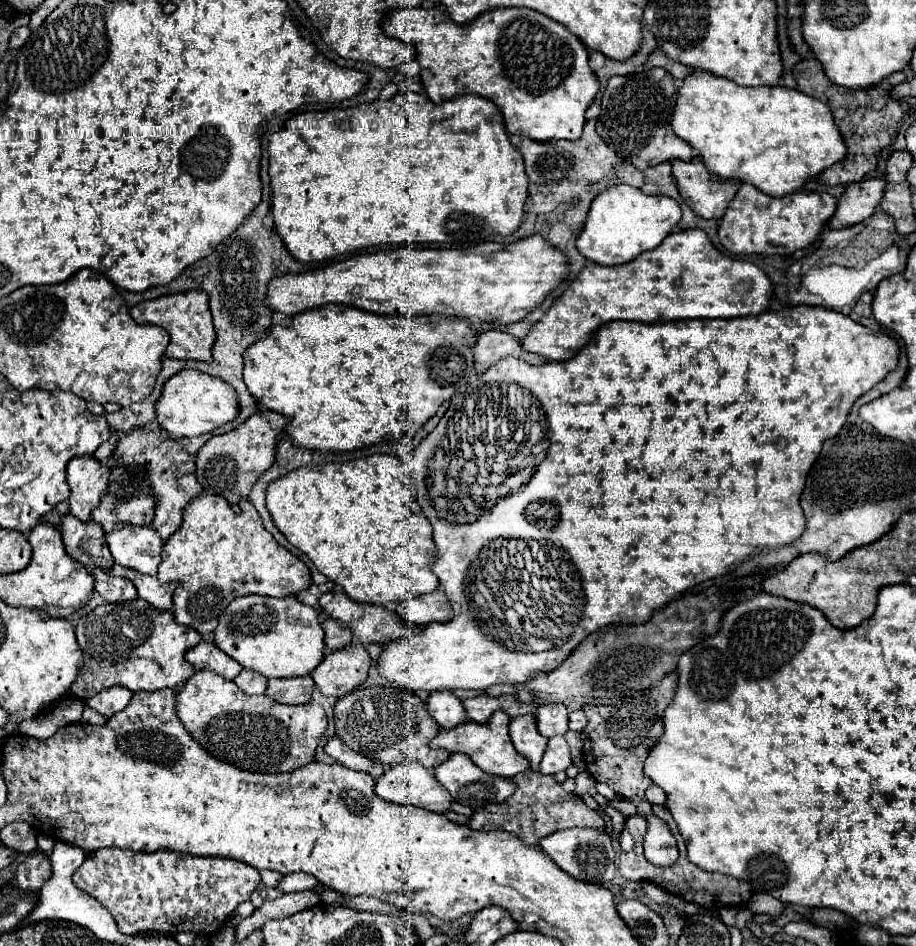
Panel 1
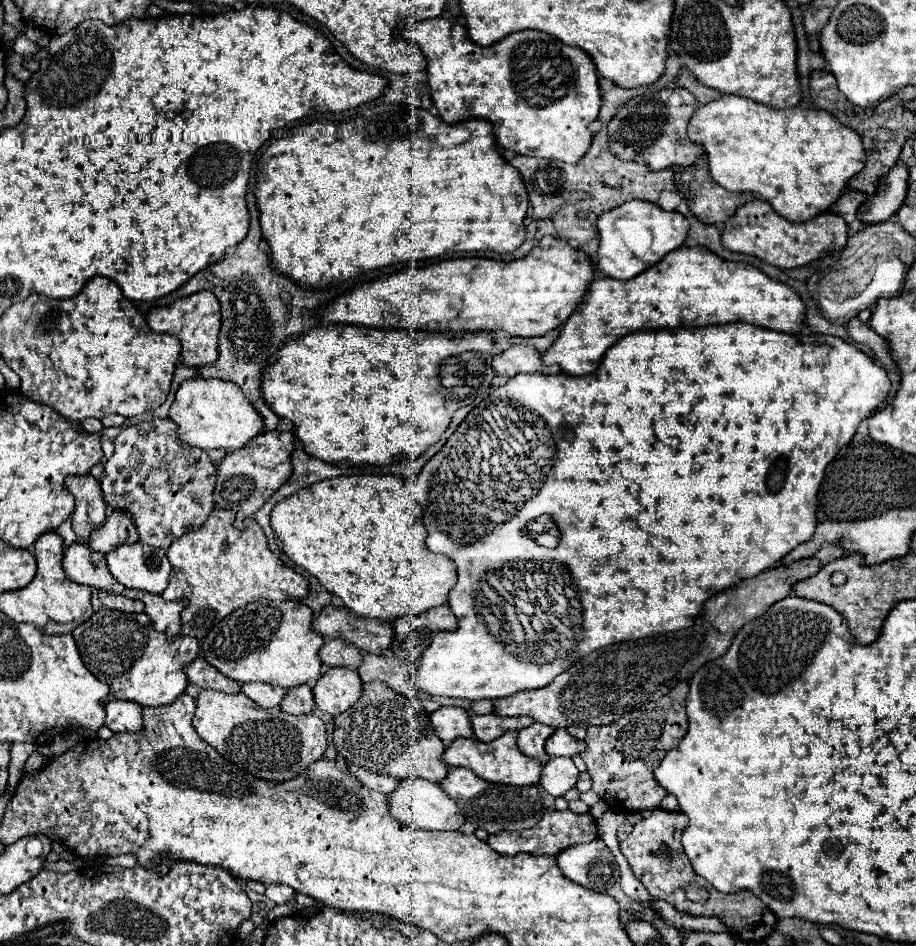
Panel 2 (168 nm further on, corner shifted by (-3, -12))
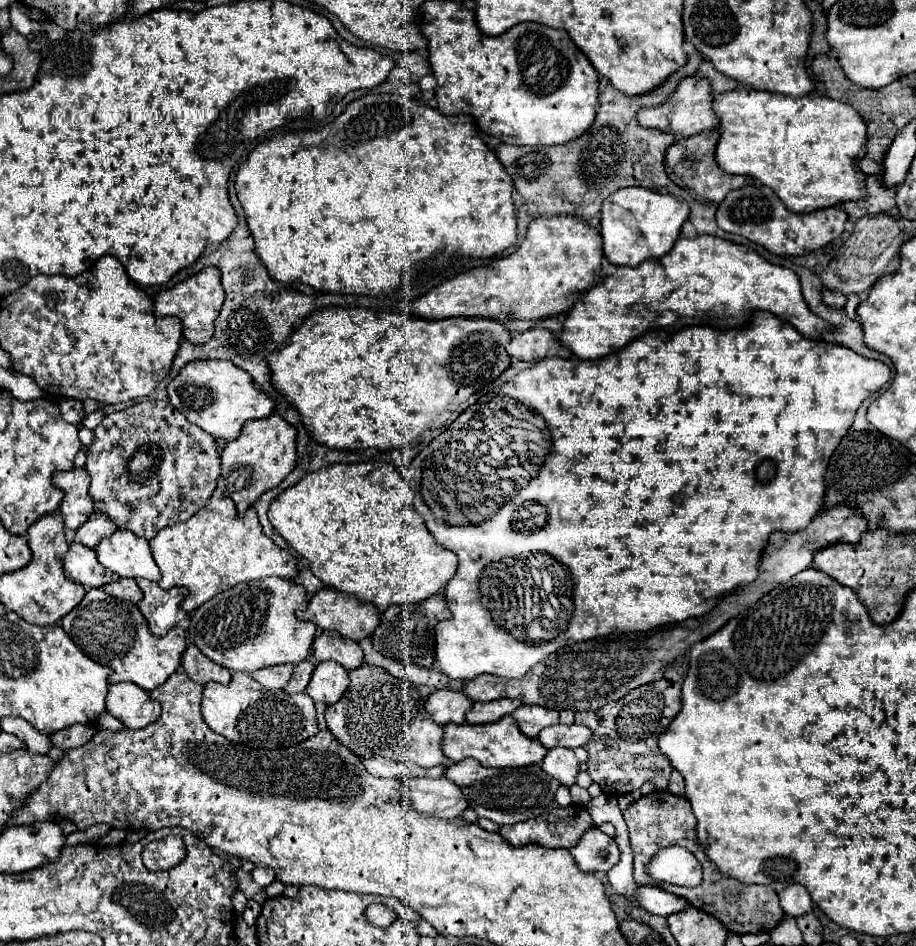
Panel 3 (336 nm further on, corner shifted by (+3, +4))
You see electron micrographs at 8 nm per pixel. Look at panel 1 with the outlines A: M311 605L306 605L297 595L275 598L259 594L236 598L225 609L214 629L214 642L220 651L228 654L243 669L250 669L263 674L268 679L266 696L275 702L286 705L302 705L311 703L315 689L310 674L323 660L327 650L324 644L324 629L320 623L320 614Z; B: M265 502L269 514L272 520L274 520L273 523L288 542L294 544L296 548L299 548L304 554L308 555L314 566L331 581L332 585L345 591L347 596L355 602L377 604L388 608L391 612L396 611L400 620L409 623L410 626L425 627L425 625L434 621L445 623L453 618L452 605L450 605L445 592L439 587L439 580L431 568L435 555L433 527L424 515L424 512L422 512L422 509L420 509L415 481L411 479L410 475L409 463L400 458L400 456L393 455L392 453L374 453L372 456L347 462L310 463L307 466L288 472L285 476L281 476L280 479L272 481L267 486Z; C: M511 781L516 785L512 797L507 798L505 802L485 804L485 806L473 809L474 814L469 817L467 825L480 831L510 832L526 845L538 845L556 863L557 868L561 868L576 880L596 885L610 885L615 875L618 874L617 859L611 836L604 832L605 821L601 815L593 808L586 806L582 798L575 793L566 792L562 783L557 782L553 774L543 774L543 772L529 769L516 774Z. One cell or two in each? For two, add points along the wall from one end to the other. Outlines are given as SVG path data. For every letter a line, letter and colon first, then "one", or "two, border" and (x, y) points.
A: two, border (309, 676), (300, 675), (268, 679)
B: two, border (438, 587), (427, 593), (404, 599), (395, 607), (395, 610)
C: two, border (603, 831), (583, 826), (567, 827), (549, 833), (538, 844)

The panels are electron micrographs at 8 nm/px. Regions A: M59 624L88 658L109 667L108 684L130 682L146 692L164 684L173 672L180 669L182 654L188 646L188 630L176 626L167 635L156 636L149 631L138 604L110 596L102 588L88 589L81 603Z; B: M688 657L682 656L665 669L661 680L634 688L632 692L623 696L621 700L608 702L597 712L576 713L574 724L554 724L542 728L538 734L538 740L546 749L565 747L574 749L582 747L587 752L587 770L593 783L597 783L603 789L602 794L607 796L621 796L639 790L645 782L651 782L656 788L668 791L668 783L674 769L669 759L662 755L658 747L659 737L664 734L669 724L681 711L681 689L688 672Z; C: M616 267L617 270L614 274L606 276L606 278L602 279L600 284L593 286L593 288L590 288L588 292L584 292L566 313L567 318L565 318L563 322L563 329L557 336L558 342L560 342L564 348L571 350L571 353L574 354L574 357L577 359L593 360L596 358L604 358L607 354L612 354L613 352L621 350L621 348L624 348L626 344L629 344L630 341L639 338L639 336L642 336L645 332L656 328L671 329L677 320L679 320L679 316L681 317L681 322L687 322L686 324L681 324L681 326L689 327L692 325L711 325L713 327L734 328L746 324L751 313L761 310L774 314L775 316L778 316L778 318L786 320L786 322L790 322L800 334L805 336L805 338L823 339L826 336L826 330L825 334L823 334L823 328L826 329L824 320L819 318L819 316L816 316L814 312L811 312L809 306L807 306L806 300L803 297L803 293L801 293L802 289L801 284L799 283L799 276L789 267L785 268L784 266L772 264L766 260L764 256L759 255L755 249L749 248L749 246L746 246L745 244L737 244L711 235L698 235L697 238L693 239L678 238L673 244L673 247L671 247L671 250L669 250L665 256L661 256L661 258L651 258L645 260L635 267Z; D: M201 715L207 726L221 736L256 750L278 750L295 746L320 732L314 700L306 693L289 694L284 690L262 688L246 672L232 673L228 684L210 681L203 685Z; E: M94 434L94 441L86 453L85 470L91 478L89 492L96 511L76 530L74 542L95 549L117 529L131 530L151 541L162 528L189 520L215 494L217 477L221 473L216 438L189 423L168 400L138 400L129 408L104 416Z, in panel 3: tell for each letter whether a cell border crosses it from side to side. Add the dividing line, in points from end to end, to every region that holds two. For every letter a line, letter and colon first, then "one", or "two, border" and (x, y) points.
A: one
B: two, border (574, 723), (584, 724), (591, 733), (588, 740), (581, 746)
C: one
D: one
E: two, border (96, 511), (103, 512), (118, 528)

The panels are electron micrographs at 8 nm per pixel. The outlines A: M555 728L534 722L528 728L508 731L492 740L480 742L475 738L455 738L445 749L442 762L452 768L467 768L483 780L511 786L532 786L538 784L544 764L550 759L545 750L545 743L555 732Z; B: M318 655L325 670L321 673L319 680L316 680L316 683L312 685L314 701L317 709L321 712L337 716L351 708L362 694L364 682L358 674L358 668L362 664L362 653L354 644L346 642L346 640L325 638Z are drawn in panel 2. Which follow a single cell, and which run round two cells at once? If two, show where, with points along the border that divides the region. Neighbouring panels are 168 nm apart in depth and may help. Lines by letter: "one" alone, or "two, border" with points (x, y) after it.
A: two, border (518, 731), (516, 737), (518, 747), (542, 765)
B: two, border (325, 668), (345, 666), (357, 671)

